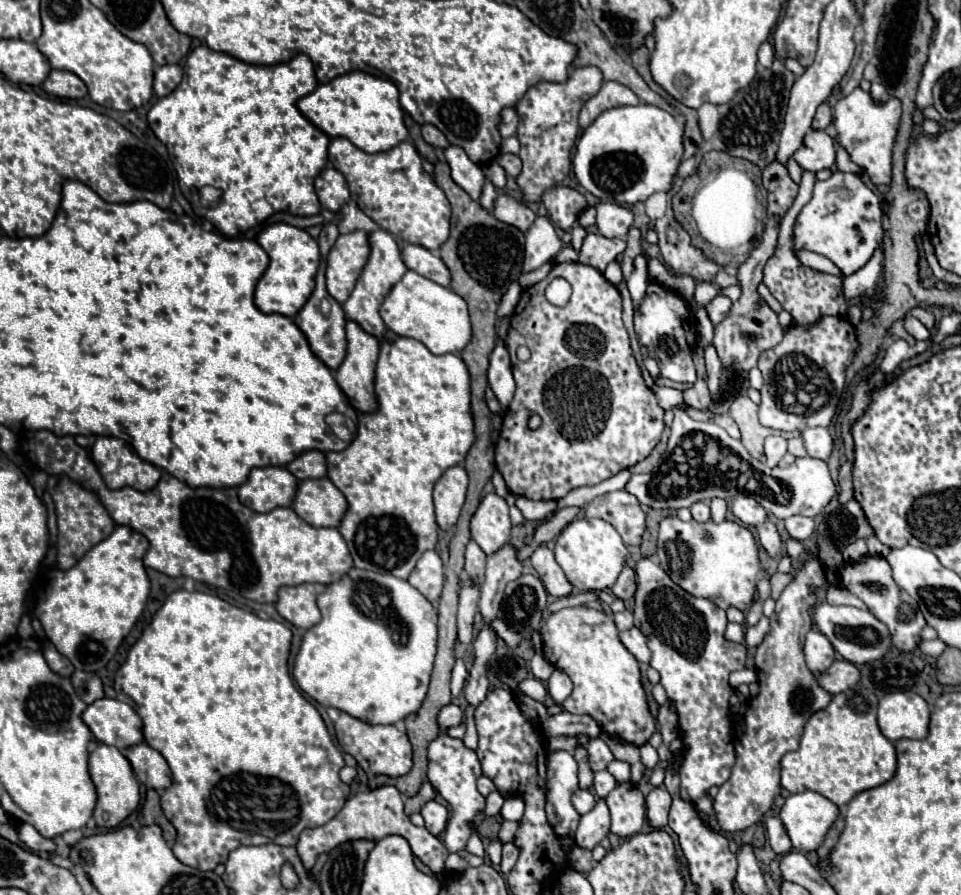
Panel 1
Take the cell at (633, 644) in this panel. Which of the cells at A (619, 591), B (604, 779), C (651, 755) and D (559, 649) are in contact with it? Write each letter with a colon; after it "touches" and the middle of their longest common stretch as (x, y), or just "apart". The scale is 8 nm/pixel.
A: apart
B: apart
C: apart
D: touches (627, 648)

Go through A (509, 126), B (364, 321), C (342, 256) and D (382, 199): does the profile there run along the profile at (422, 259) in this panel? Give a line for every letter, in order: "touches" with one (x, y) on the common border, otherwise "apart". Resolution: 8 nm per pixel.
A: apart
B: touches (402, 259)
C: apart
D: touches (420, 245)

